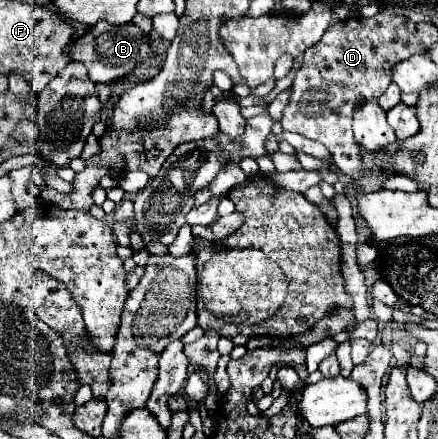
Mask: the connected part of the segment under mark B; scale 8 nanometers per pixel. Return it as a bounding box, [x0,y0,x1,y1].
[70,22,156,84]

